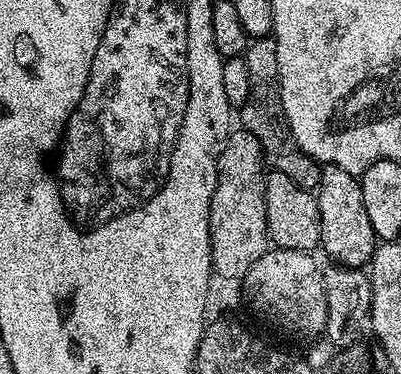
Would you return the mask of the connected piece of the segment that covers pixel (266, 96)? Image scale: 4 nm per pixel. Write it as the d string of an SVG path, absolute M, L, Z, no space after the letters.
M272 36L250 41L243 57L247 64L247 76L251 76L251 92L247 92L247 100L239 108L240 125L247 132L251 132L255 140L259 140L262 155L272 169L283 172L283 176L291 176L291 180L295 180L299 188L316 191L317 185L321 183L323 166L299 148L299 144L289 130L281 99L277 41Z

